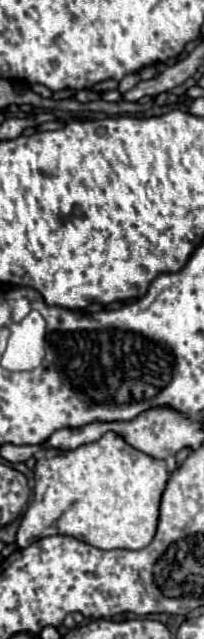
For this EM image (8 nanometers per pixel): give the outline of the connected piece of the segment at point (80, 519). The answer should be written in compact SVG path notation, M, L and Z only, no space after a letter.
M107 432L97 442L83 444L75 450L47 448L35 466L33 502L29 502L29 508L17 530L17 546L25 548L33 540L55 534L67 534L101 550L115 550L115 548L141 550L147 544L151 544L157 532L159 502L167 480L169 474L165 468L165 460L155 460L135 450L113 432Z

